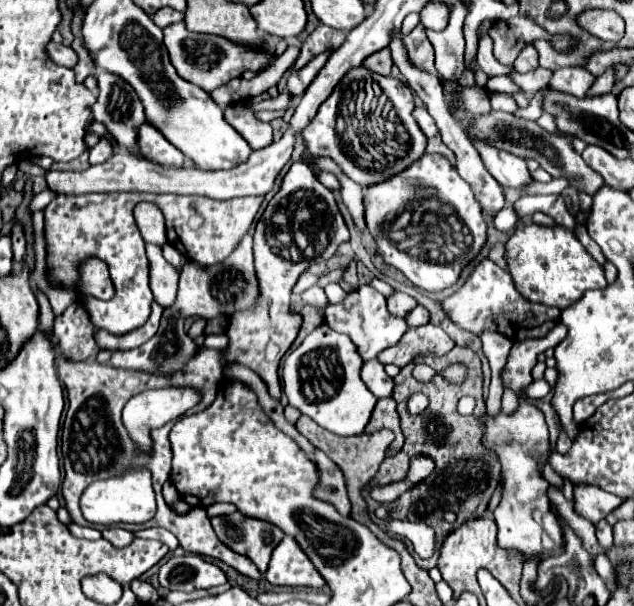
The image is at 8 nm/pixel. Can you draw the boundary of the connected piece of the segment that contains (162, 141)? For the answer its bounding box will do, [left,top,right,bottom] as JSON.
[137,123,185,167]

